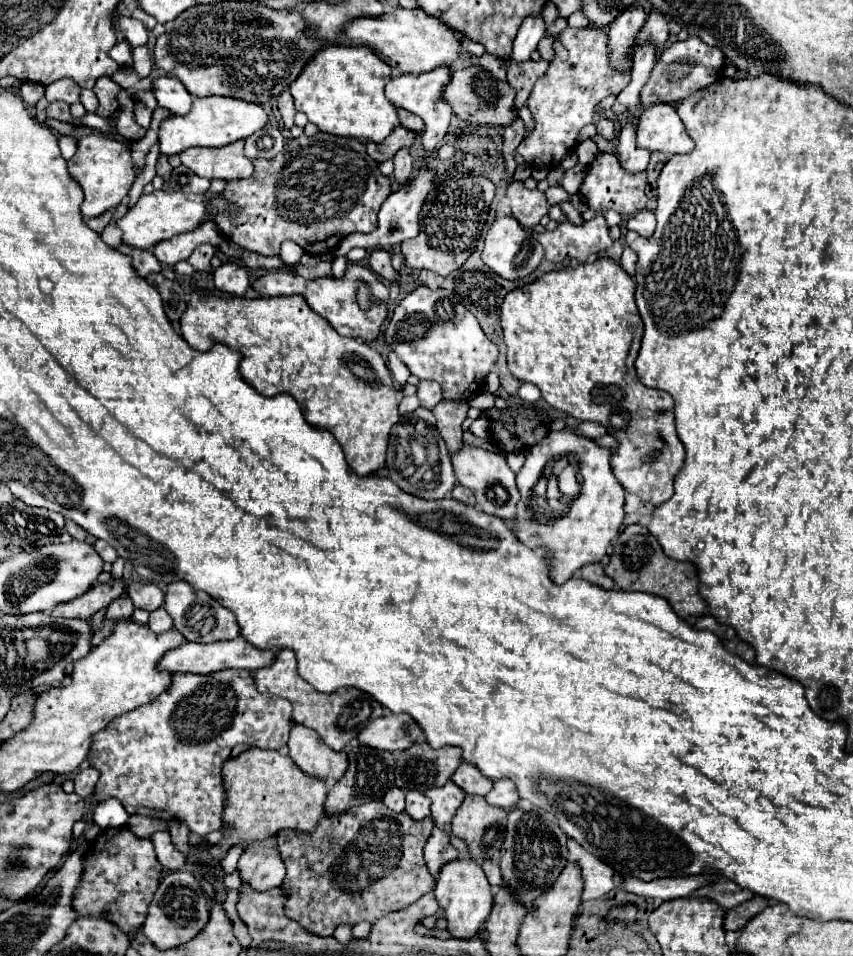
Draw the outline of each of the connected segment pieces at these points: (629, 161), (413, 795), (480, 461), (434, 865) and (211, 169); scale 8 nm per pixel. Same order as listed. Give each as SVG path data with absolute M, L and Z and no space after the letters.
M632 123L624 125L620 135L618 135L618 159L622 169L626 169L628 173L640 173L646 171L648 159L650 159L650 151L648 149L640 149L636 145L636 127Z
M408 791L406 793L406 809L404 809L414 821L420 821L424 817L430 817L430 801L420 791Z
M462 443L462 449L456 451L456 453L450 453L450 459L452 459L458 483L468 487L474 493L476 503L482 511L486 511L490 515L496 515L500 519L514 519L516 501L520 499L520 493L516 489L516 481L514 481L516 477L508 469L504 455L498 455L498 453L486 451L482 447Z
M434 827L434 833L432 833L432 837L428 839L428 843L424 847L424 859L426 859L426 865L428 865L434 879L438 877L440 869L446 863L458 859L458 851L450 845L446 831Z
M234 141L218 149L192 147L180 153L182 165L206 179L244 179L252 175L252 161L244 155L244 141Z

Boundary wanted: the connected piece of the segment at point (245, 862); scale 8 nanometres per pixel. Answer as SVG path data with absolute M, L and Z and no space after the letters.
M264 841L260 845L264 845L264 849L256 849L256 845L252 845L252 849L240 857L238 871L240 881L250 885L254 891L268 891L282 885L286 871L278 857L276 841Z

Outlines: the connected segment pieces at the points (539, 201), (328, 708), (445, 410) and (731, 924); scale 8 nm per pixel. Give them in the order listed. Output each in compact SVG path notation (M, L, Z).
M512 181L506 189L506 197L510 199L510 209L514 219L522 227L538 225L540 219L548 213L548 203L542 191L526 189L522 181Z
M280 649L276 653L276 659L272 665L256 669L252 673L254 677L254 685L260 693L270 693L270 695L278 695L282 699L288 699L294 707L292 711L292 721L300 723L304 727L312 727L322 741L332 747L334 751L344 749L354 737L356 733L360 733L360 729L368 723L378 719L384 709L378 701L374 701L368 693L360 691L360 689L340 689L334 691L330 695L318 693L316 689L312 689L298 673L296 673L296 655L292 653L292 649Z
M442 401L432 411L436 421L438 421L438 429L440 429L440 433L442 433L450 451L460 449L462 421L466 419L466 411L468 411L466 401Z
M754 897L752 901L746 901L744 905L726 911L726 915L724 915L724 929L726 929L726 931L740 931L740 929L744 929L744 925L746 925L754 915L758 915L764 907L768 907L768 899Z

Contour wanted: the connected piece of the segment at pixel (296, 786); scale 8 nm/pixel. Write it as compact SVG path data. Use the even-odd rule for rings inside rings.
M252 747L246 753L230 757L222 767L222 775L226 791L222 827L228 833L224 843L210 847L210 855L216 863L222 861L222 857L236 845L246 851L252 843L276 837L280 831L312 833L324 815L324 797L328 795L324 781L304 777L292 759L280 755L278 751L262 751Z

